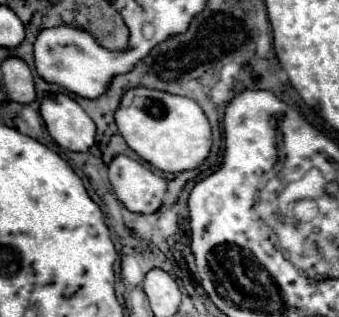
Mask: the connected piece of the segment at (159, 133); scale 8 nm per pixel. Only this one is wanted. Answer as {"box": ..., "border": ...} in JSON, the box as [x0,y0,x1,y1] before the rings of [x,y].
{"box":[115,87,211,173],"border":[[[133,87],[121,97],[121,105],[115,111],[115,123],[125,143],[153,167],[177,173],[195,169],[209,155],[211,127],[203,109],[189,97],[171,95],[147,87]]]}

